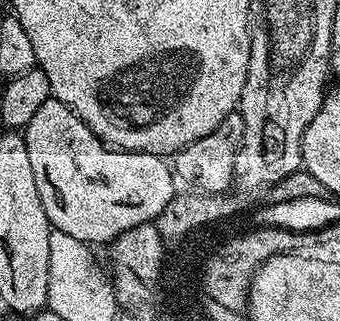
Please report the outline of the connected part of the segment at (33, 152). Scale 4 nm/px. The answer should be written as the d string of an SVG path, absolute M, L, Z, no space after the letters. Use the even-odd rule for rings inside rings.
M50 99L42 103L22 132L46 219L55 232L74 235L74 239L83 241L89 247L107 246L131 228L155 222L177 192L173 170L165 158L153 153L134 153L109 147L98 135L94 135L94 131L90 131L90 127L86 127L86 123L82 123L82 119L78 119L73 109L61 101Z

